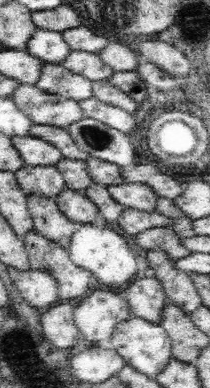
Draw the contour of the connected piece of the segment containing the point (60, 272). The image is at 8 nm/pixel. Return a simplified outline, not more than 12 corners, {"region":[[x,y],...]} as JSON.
{"region":[[31,229],[24,237],[31,269],[58,281],[61,301],[93,287],[68,248]]}

